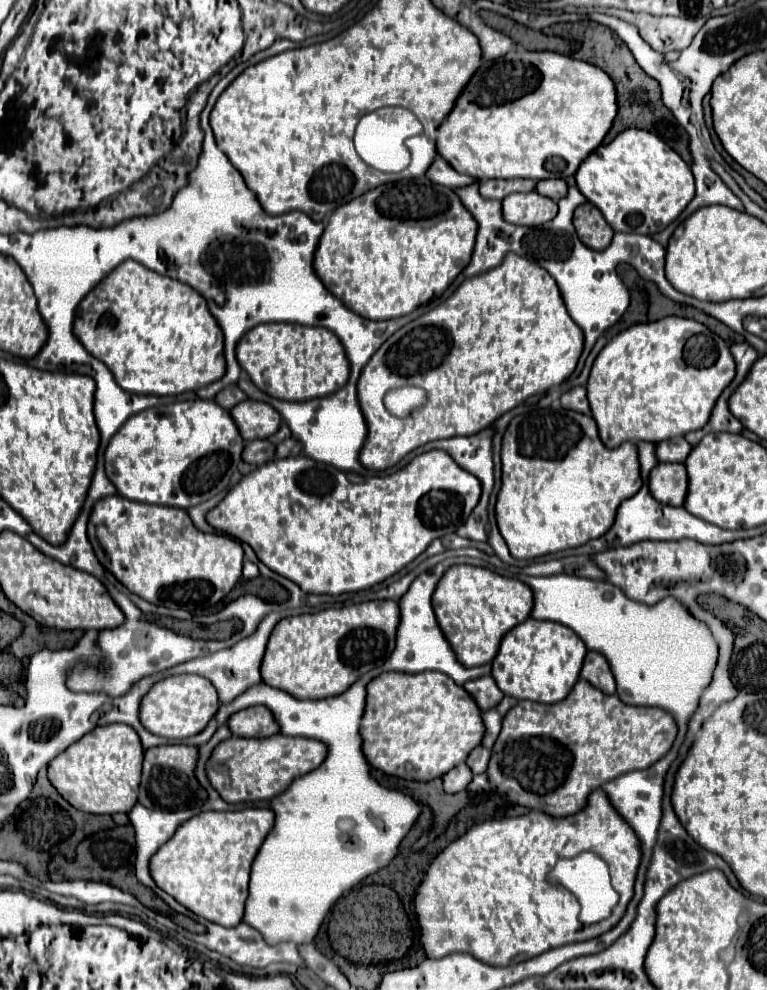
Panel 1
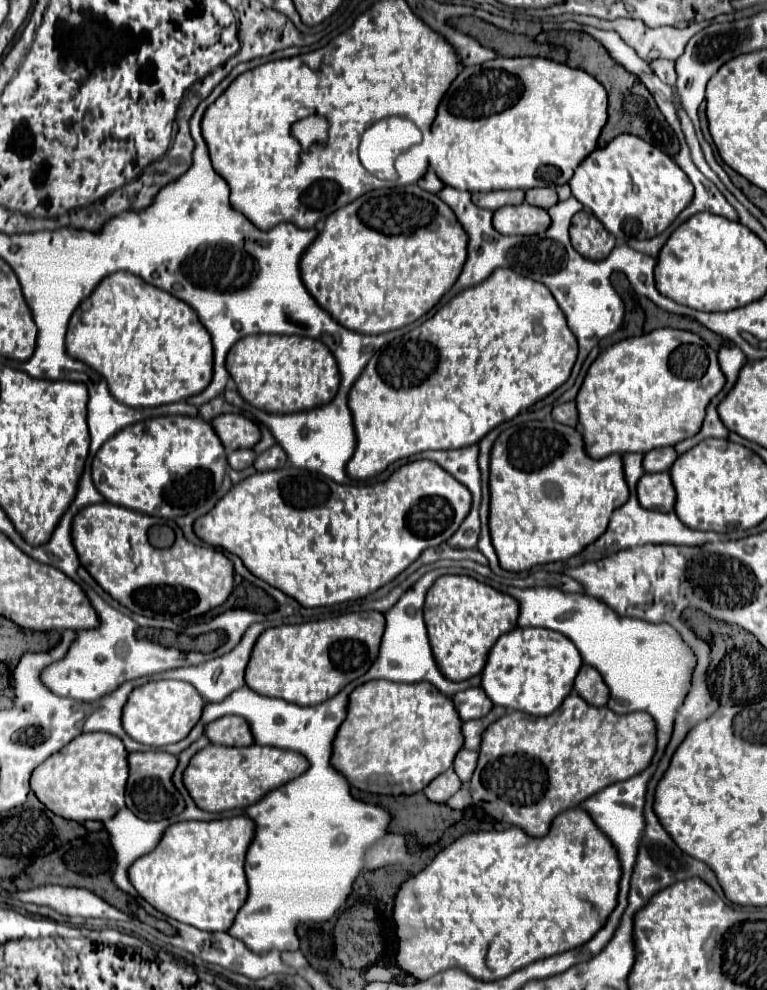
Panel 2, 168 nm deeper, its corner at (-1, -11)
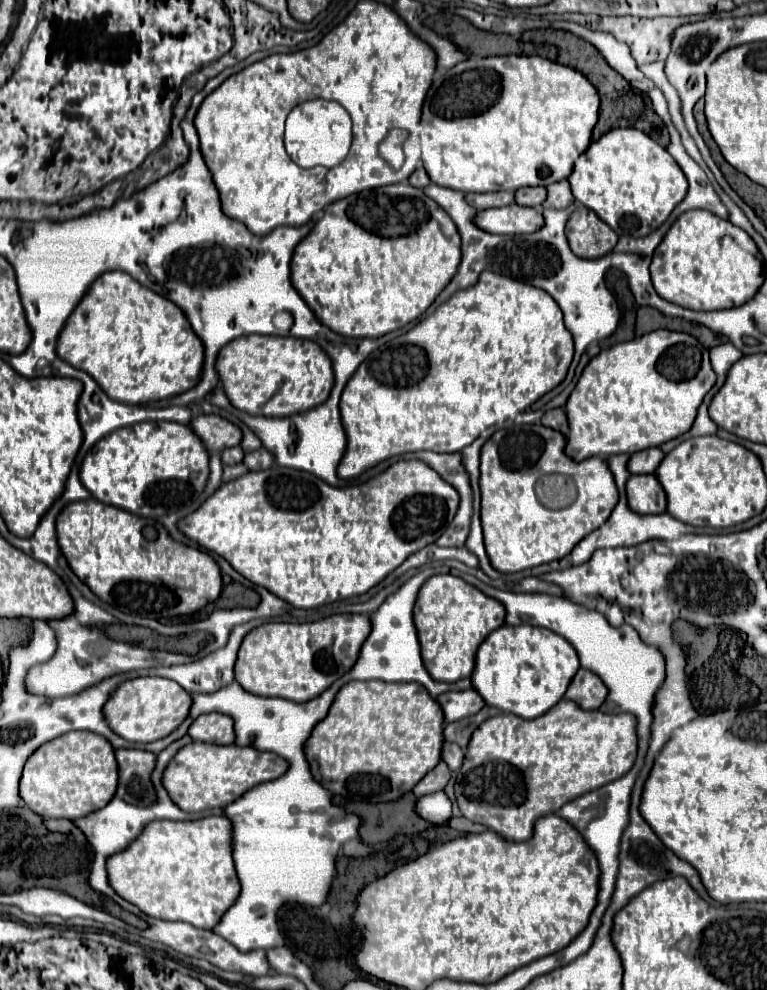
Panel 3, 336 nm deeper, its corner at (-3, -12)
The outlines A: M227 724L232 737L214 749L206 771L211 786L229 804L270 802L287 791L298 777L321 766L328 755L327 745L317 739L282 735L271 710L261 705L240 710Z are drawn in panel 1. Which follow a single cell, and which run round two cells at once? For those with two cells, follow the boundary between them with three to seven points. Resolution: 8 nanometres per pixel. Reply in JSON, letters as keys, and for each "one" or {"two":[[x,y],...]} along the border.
{"A":{"two":[[280,733],[278,732],[266,737],[232,736]]}}

